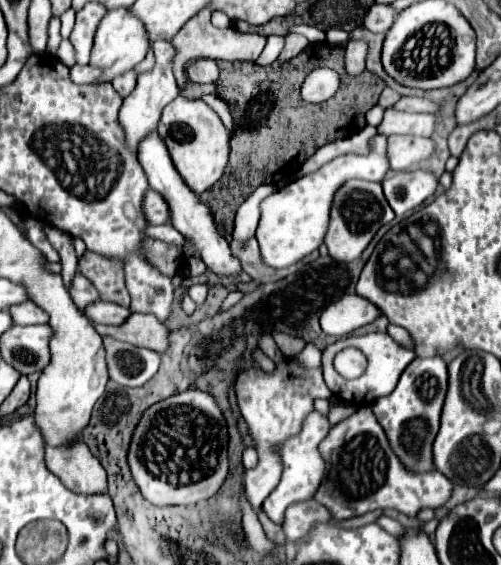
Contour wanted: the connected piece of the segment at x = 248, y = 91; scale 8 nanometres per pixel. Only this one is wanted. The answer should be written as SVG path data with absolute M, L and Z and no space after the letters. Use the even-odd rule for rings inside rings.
M326 42L310 44L306 50L302 50L296 58L288 62L274 62L270 66L258 66L256 62L218 62L220 66L220 78L214 84L188 84L182 94L186 98L198 98L204 92L214 92L220 98L226 100L226 104L232 110L236 130L230 140L230 164L232 164L232 184L216 184L210 192L210 200L206 202L214 214L216 224L224 224L224 230L230 232L234 228L234 214L238 206L248 198L252 190L256 190L260 184L276 184L280 178L288 178L294 174L296 166L304 164L320 146L338 140L338 138L350 138L356 132L360 132L366 126L366 112L378 104L378 98L384 90L384 80L368 70L364 70L358 76L350 76L344 68L344 50L340 46L332 46ZM326 66L326 68L340 68L340 88L338 92L322 104L310 104L300 100L300 86L304 78L308 76L306 72Z

